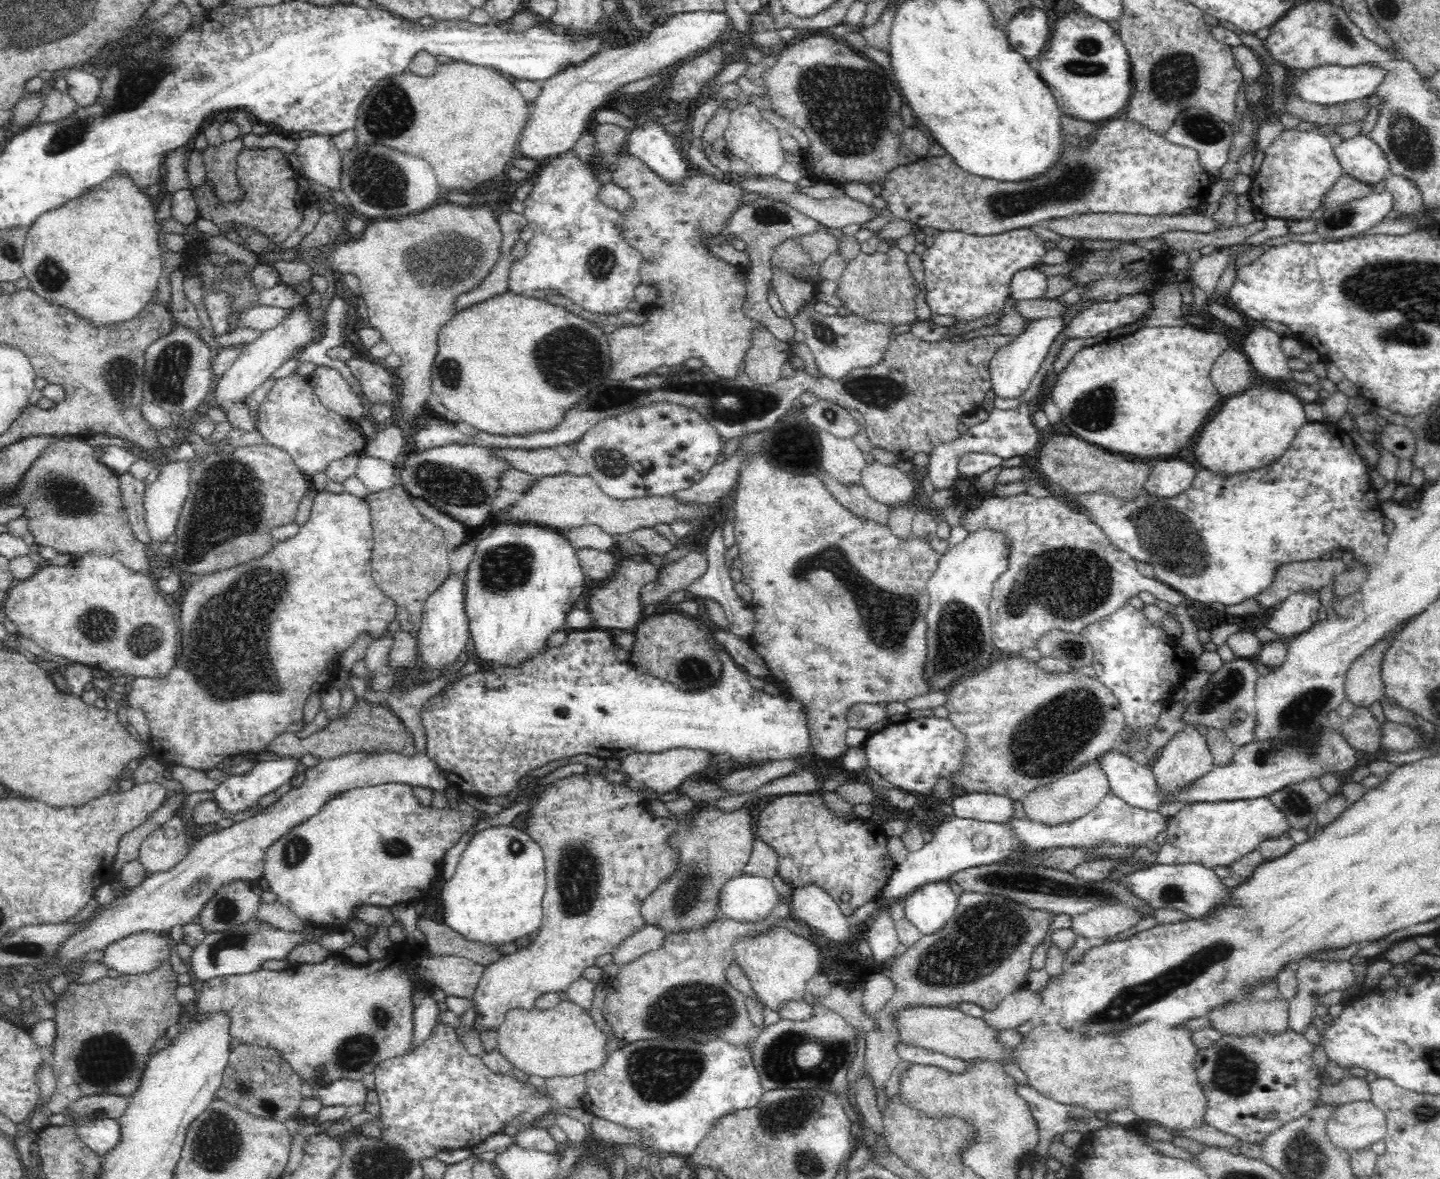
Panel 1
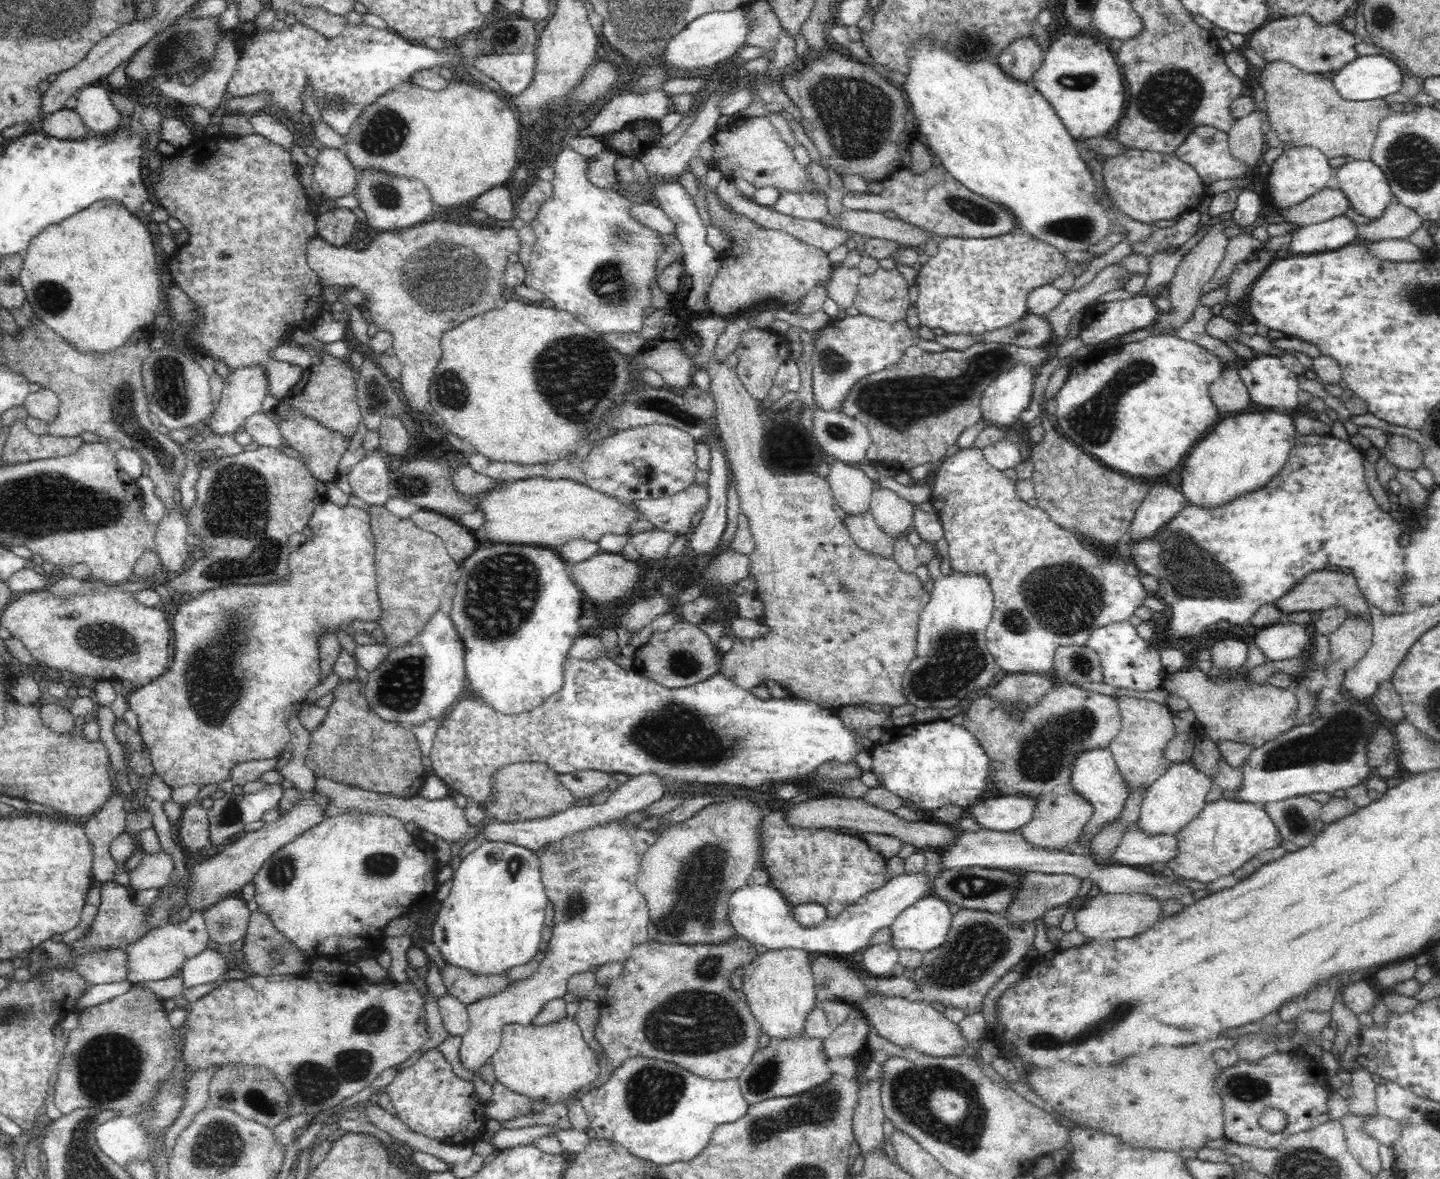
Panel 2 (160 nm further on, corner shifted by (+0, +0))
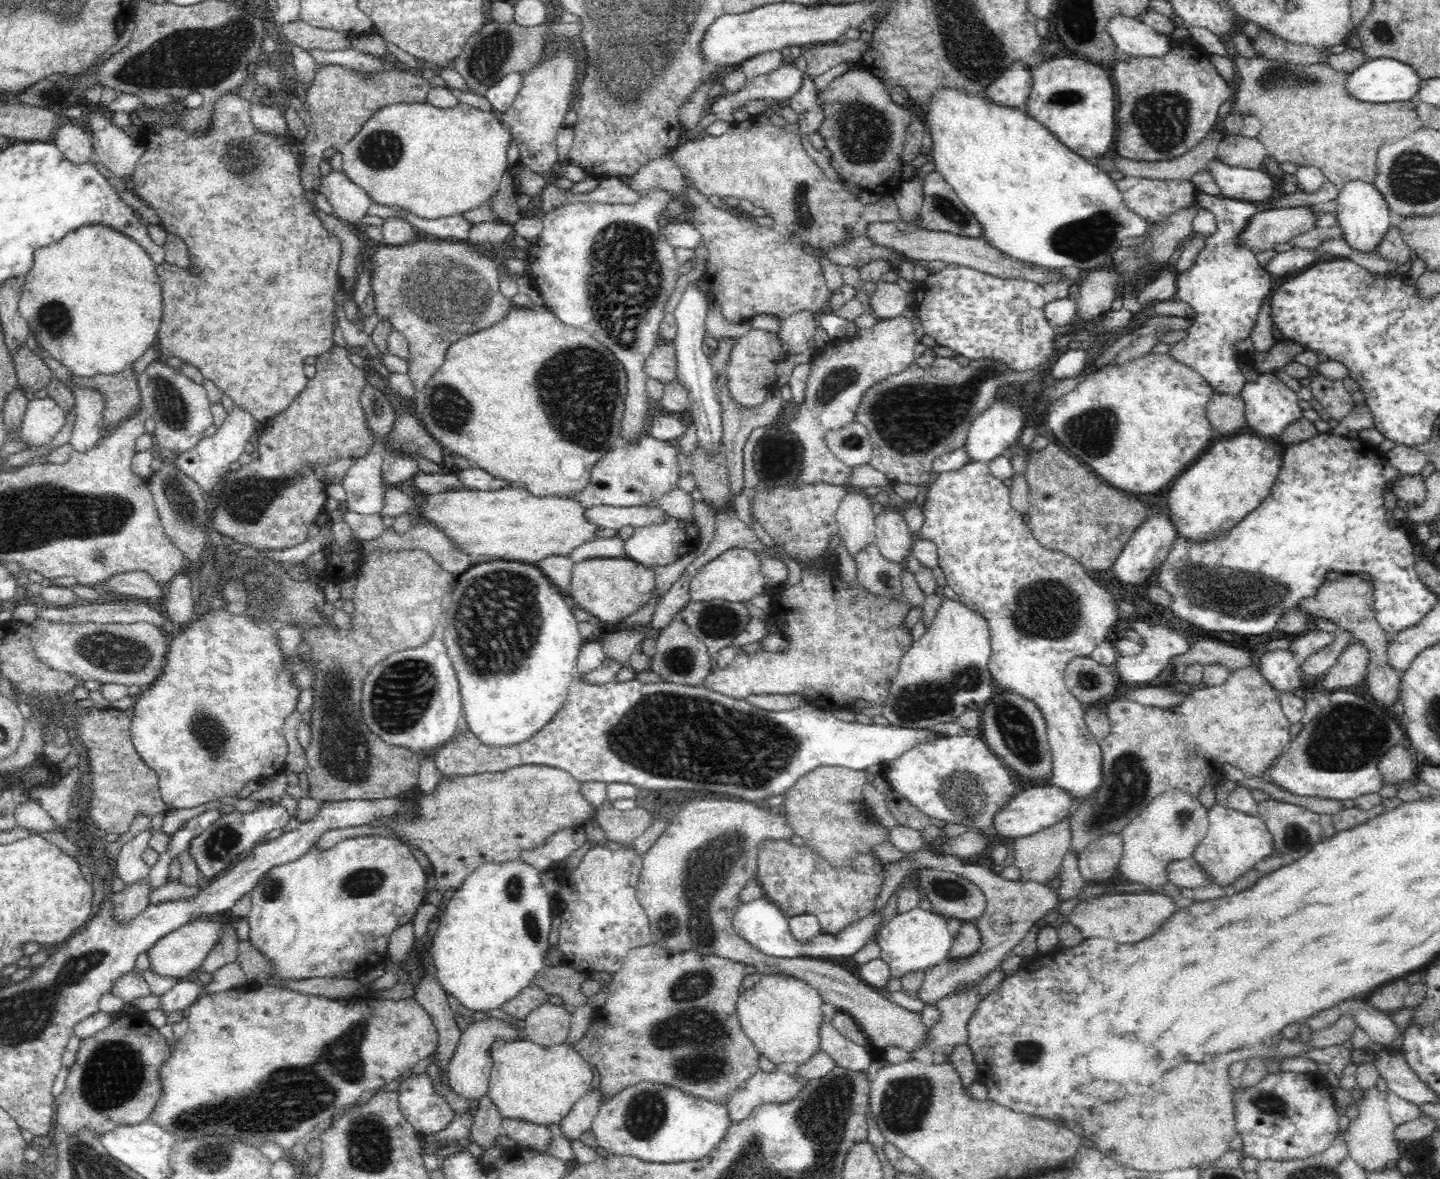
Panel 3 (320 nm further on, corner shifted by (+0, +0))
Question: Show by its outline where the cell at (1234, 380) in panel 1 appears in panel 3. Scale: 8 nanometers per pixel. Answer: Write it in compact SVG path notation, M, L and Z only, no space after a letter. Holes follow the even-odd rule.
M1214 392L1206 406L1215 437L1231 435L1247 427L1245 404L1241 393Z

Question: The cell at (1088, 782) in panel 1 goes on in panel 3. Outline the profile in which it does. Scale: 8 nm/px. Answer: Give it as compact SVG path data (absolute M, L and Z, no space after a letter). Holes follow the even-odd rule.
M1072 813L1028 836L1015 838L1013 864L1020 870L1020 881L1032 880L1046 883L1046 885L1052 884L1052 878L1056 878L1064 855L1071 847L1072 825L1070 822L1072 822Z

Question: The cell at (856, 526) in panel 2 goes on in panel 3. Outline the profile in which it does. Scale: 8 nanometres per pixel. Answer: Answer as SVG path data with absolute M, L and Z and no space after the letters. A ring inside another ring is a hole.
M876 543L860 548L855 556L858 581L873 593L902 596L901 564L888 560Z

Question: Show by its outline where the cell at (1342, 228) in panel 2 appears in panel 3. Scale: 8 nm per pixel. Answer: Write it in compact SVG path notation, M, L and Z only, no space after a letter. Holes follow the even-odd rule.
M1290 248L1286 252L1276 253L1268 262L1268 273L1272 276L1283 276L1288 273L1299 271L1305 266L1318 262L1322 252L1318 248Z

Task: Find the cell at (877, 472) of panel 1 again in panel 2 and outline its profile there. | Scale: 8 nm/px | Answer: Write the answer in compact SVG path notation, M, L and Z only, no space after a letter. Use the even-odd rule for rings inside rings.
M874 483L868 510L872 512L876 523L893 538L912 529L913 504L902 493Z

